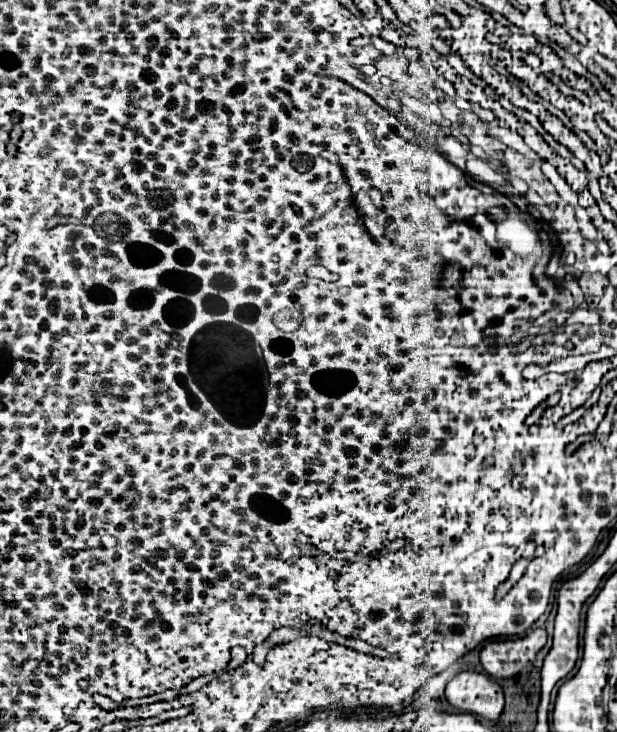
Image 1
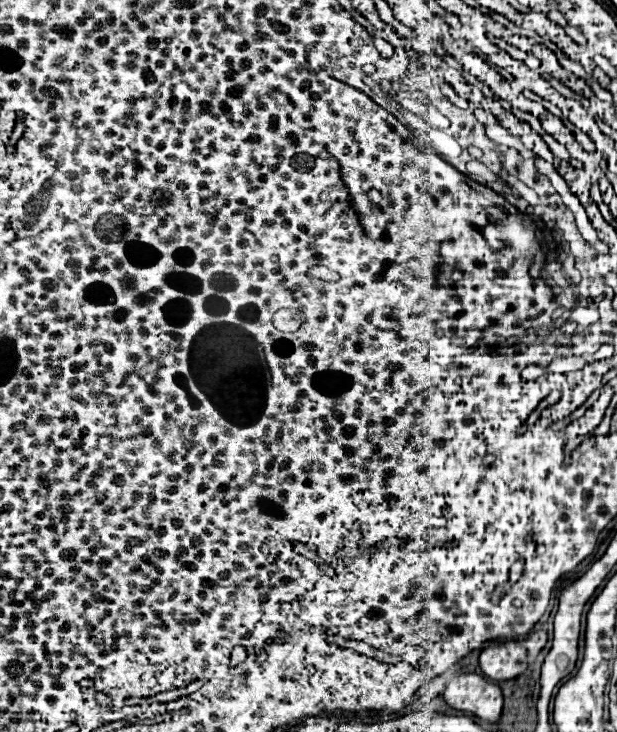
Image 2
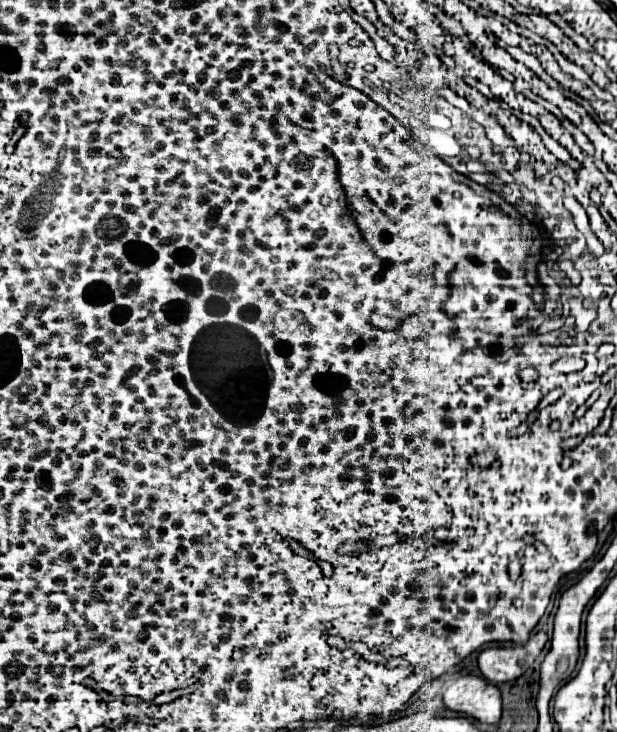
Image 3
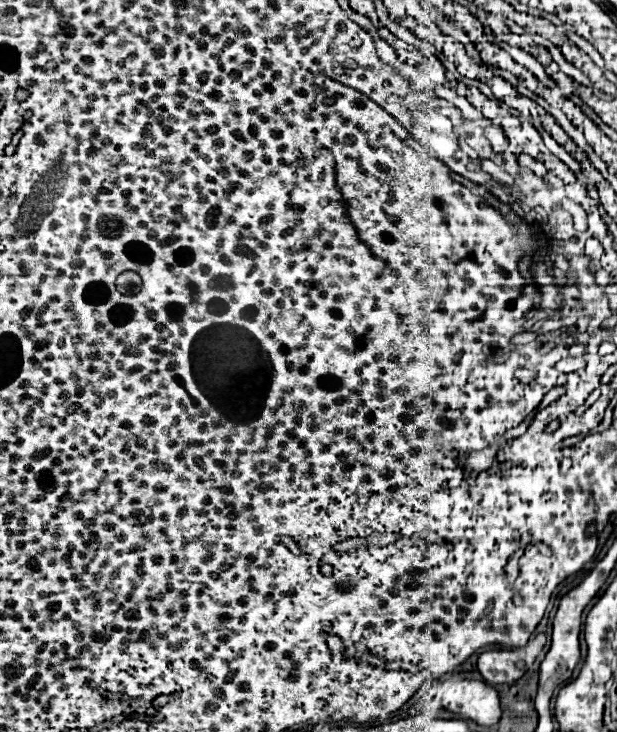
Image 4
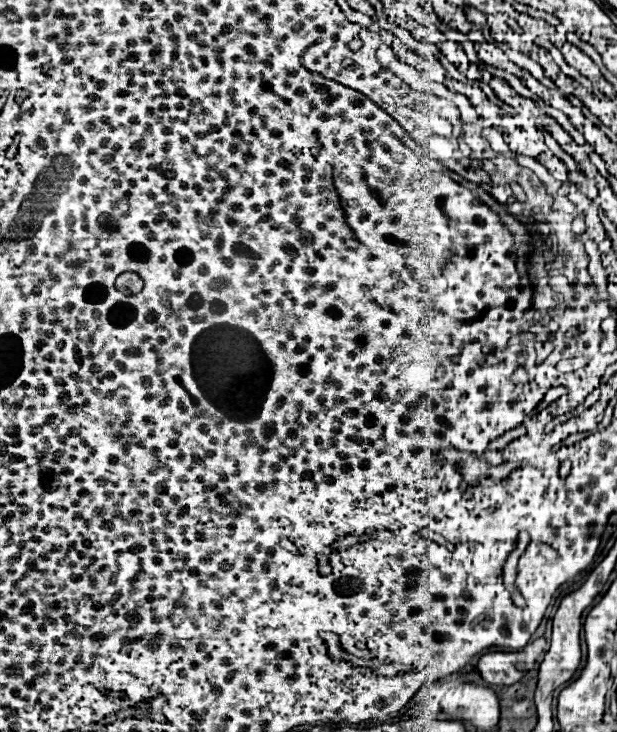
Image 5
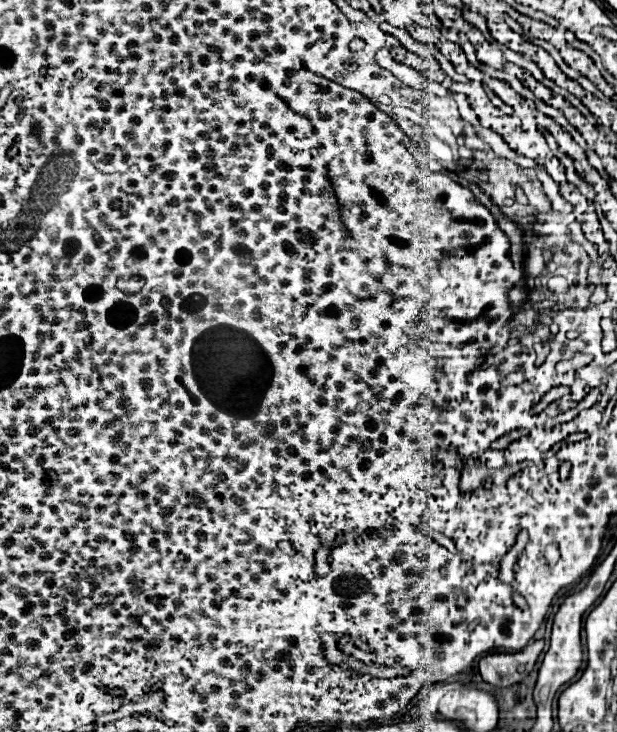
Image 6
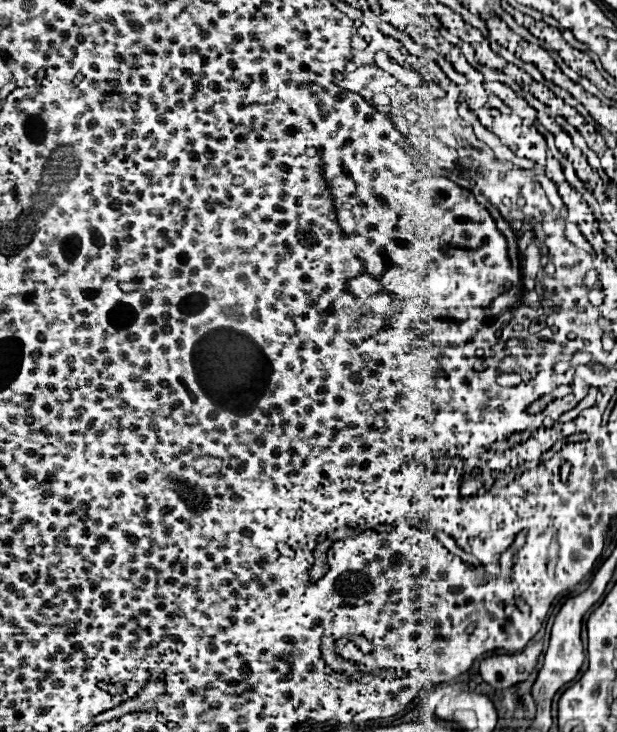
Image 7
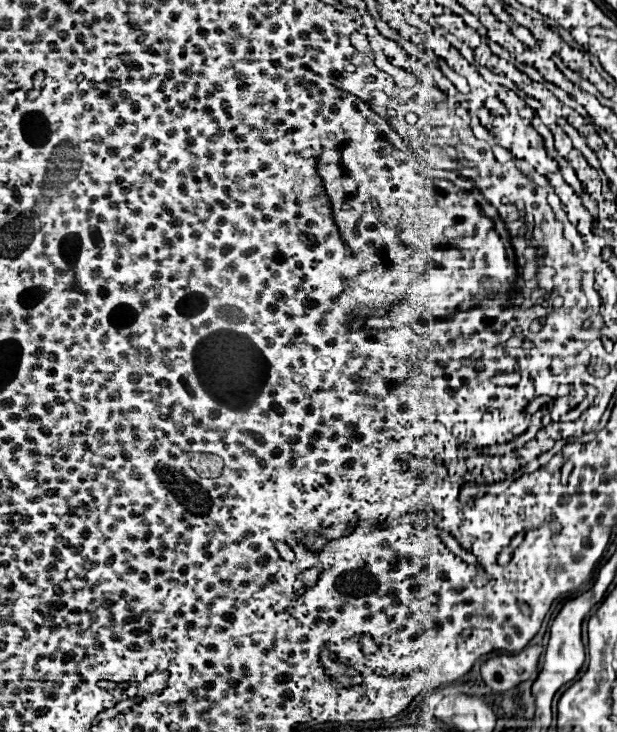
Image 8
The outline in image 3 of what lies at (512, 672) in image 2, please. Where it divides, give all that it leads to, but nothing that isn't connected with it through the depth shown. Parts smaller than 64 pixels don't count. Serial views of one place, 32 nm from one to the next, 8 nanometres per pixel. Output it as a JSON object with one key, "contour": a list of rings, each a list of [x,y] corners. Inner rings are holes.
{"contour":[[[538,632],[530,636],[524,646],[510,644],[506,648],[490,648],[478,656],[478,668],[488,682],[512,682],[520,678],[536,660],[546,644],[546,634]]]}

